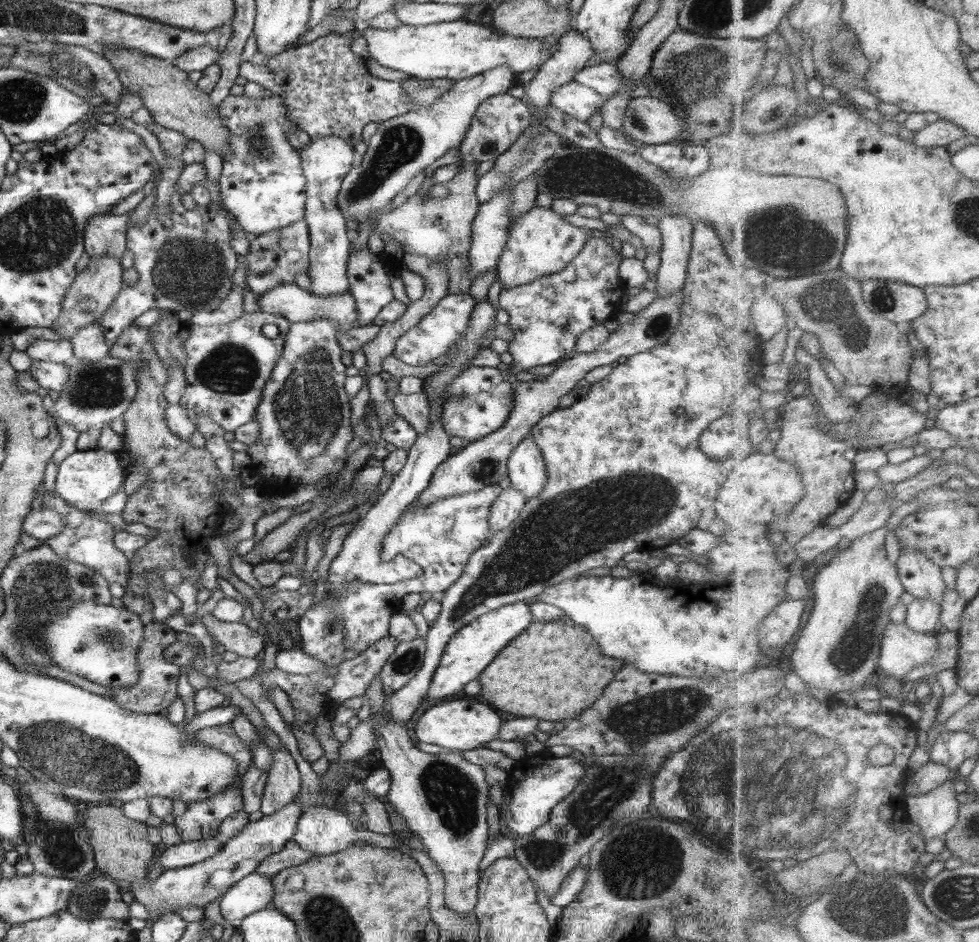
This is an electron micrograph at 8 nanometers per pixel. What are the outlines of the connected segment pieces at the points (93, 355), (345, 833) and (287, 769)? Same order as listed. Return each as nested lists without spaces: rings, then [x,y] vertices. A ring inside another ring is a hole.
[[[98,320],[84,326],[72,335],[71,343],[74,355],[86,362],[102,360],[109,355],[111,346],[106,342]]]
[[[326,803],[318,804],[307,811],[304,811],[297,820],[297,827],[293,842],[296,842],[302,849],[312,851],[313,856],[326,856],[338,851],[350,848],[358,841],[381,848],[394,848],[396,842],[391,834],[380,834],[369,830],[358,830],[351,817],[342,810],[337,810]]]
[[[282,745],[272,750],[272,758],[274,761],[262,793],[260,812],[264,815],[282,810],[297,797],[301,788],[301,774],[290,751]]]

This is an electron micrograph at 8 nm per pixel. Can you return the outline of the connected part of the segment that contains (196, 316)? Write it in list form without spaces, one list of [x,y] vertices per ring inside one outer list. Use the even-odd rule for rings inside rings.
[[[233,287],[230,294],[222,299],[222,303],[216,309],[208,311],[194,311],[192,315],[185,315],[191,325],[208,326],[214,324],[226,324],[240,318],[245,312],[243,309],[244,289]]]

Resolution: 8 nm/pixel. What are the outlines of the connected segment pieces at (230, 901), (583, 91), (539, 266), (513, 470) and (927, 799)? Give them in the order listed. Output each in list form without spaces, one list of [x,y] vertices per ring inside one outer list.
[[[250,873],[234,883],[222,895],[220,914],[229,921],[242,920],[246,916],[271,906],[274,898],[272,876]]]
[[[571,81],[552,92],[551,105],[555,110],[562,111],[572,119],[587,122],[594,114],[604,107],[605,99],[590,88]]]
[[[535,204],[510,227],[506,248],[500,254],[496,265],[500,287],[526,285],[542,275],[564,269],[582,250],[588,237],[589,232],[585,229],[563,220],[563,216],[551,208],[541,208]]]
[[[532,434],[524,437],[508,457],[507,476],[511,486],[524,492],[526,500],[542,492],[548,472],[540,447],[532,439]]]
[[[951,777],[944,786],[924,796],[907,798],[911,821],[921,827],[926,838],[944,839],[958,825],[963,805],[954,790],[958,777]]]

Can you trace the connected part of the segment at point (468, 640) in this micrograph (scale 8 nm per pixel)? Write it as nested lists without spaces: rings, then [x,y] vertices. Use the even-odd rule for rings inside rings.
[[[516,601],[514,604],[482,614],[467,626],[457,630],[445,646],[446,650],[444,650],[444,654],[441,656],[442,660],[432,676],[432,683],[424,701],[428,701],[430,698],[432,701],[439,701],[457,695],[466,684],[476,680],[482,670],[486,668],[486,664],[490,664],[494,660],[494,656],[504,646],[508,646],[509,642],[514,640],[518,634],[526,630],[526,627],[530,626],[532,622],[529,602]]]

